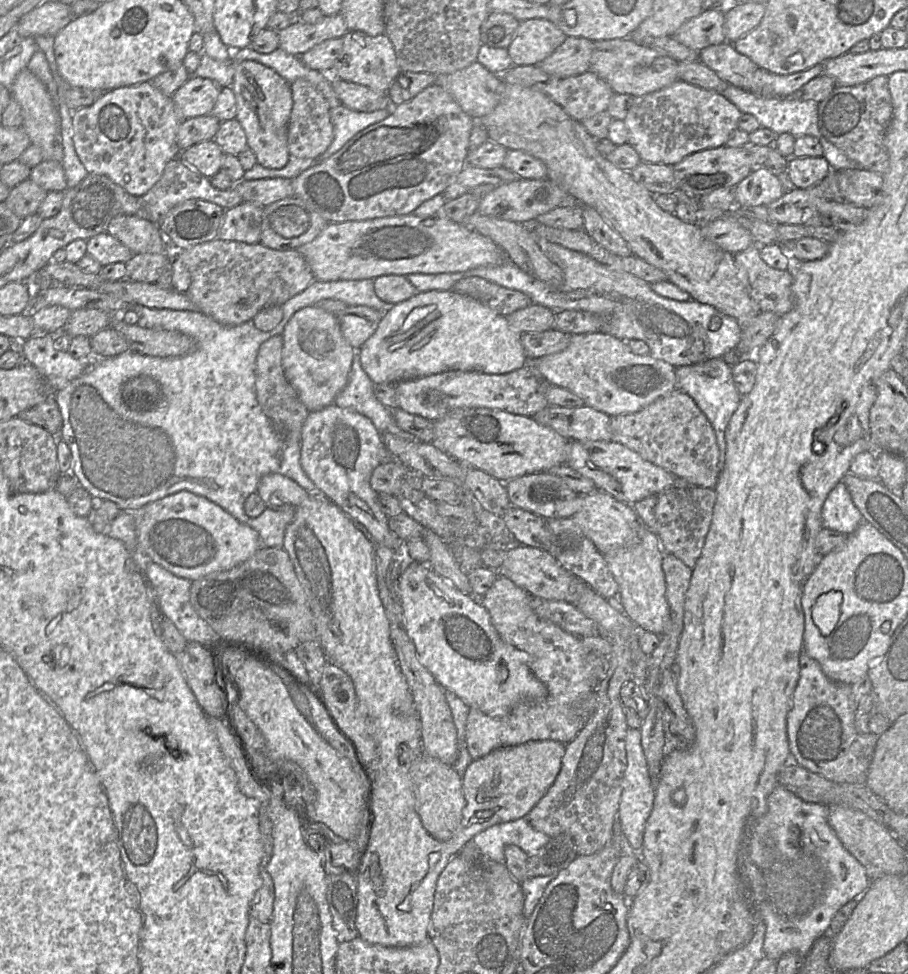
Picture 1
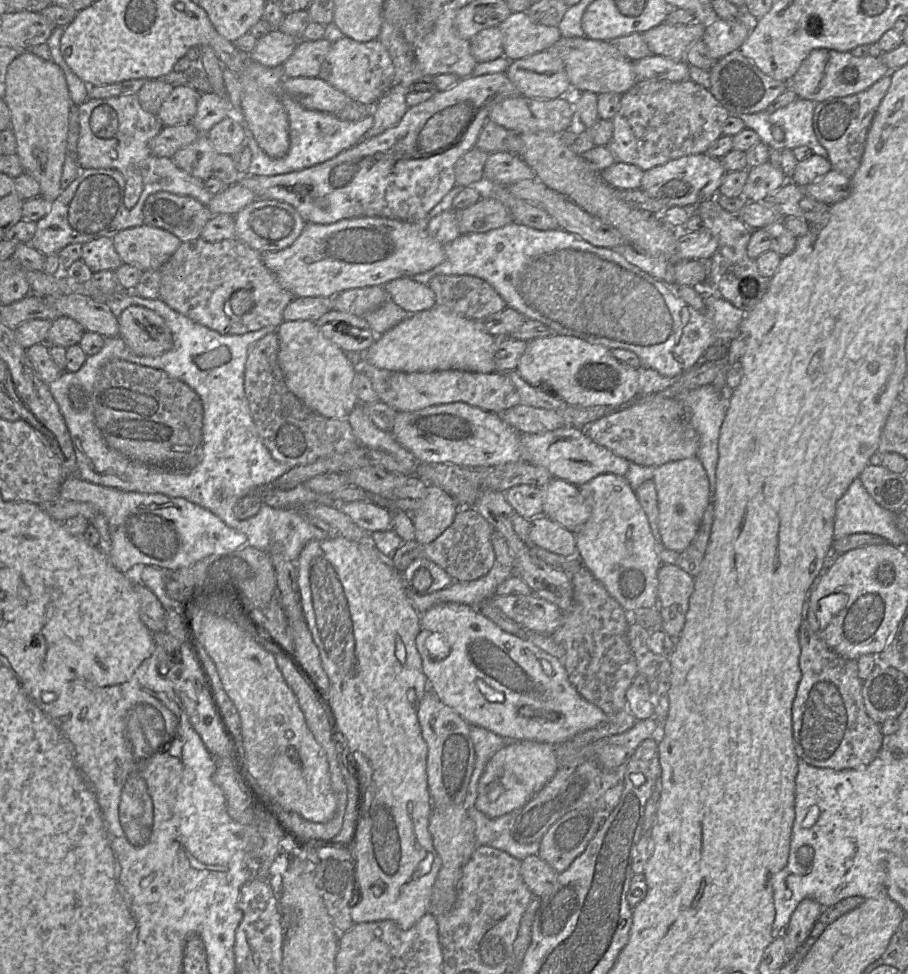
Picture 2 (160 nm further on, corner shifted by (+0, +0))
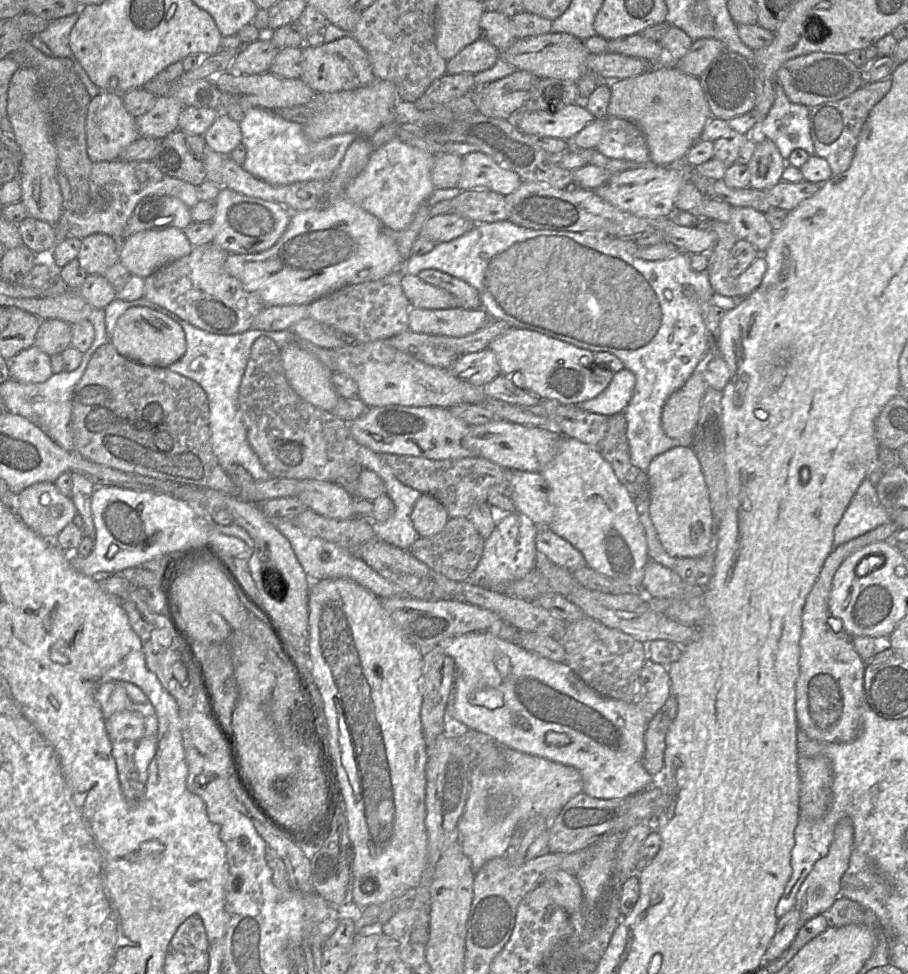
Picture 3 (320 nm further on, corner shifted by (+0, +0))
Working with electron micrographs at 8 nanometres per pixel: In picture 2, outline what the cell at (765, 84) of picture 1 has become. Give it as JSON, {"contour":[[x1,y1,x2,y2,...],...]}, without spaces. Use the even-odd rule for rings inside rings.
{"contour":[[735,50,718,59,709,70,710,93,730,114,753,114,765,111,770,104,790,88,790,82,775,80,764,74,740,50]]}

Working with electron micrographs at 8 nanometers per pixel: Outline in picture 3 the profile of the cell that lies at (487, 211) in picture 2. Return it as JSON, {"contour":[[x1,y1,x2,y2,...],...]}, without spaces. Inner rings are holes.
{"contour":[[449,212,439,216,430,216,423,224,419,235,427,237,436,243,442,243,462,236,474,226,475,223,467,218]]}

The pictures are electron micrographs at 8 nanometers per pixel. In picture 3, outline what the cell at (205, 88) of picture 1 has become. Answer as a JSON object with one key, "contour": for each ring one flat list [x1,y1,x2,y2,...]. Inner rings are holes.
{"contour":[[172,95,158,96,153,107,136,118,140,137,163,139,178,130,178,119,184,106]]}

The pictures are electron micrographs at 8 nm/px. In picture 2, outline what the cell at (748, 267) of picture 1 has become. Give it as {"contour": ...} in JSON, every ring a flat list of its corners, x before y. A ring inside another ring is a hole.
{"contour":[[715,199,700,202,694,209,702,219,704,227,718,241,718,247,711,258,700,260,707,262,707,278,709,277,711,286,720,297,747,313,767,292,771,279,761,275,756,260,747,254,747,245,753,229,747,227,737,214,722,208]]}

